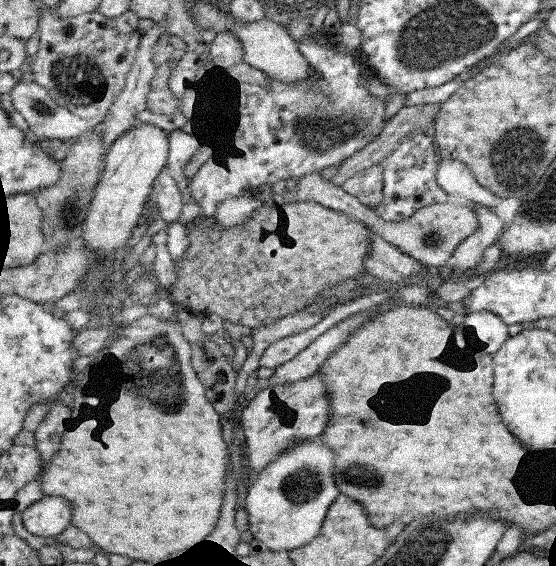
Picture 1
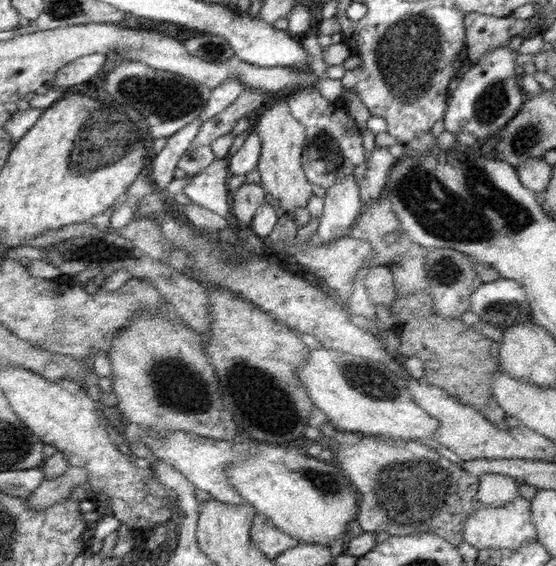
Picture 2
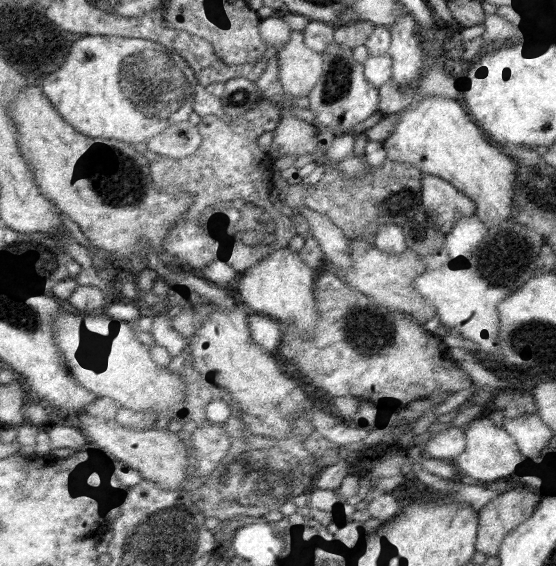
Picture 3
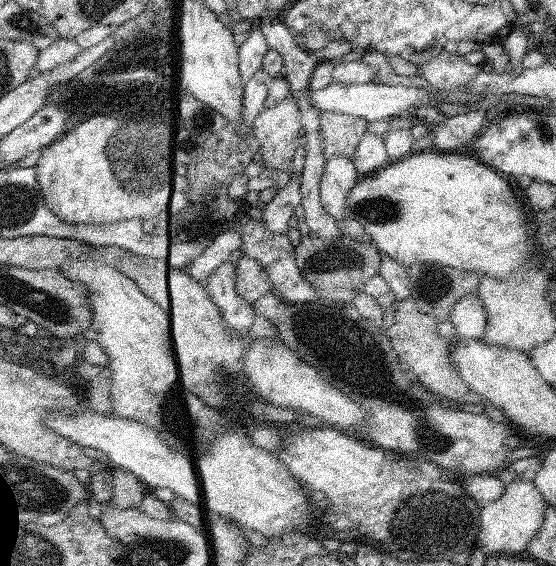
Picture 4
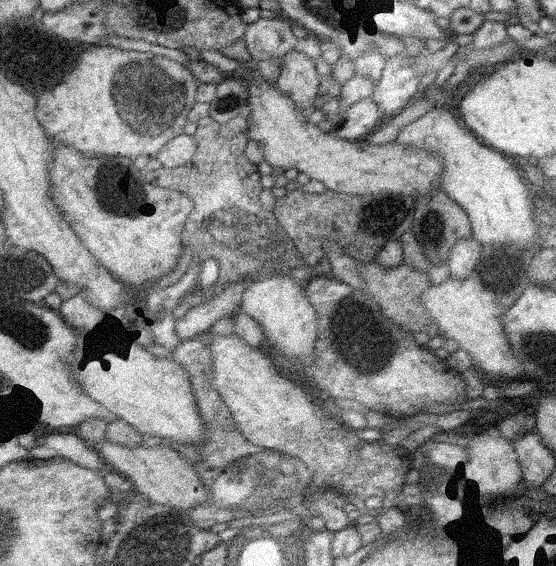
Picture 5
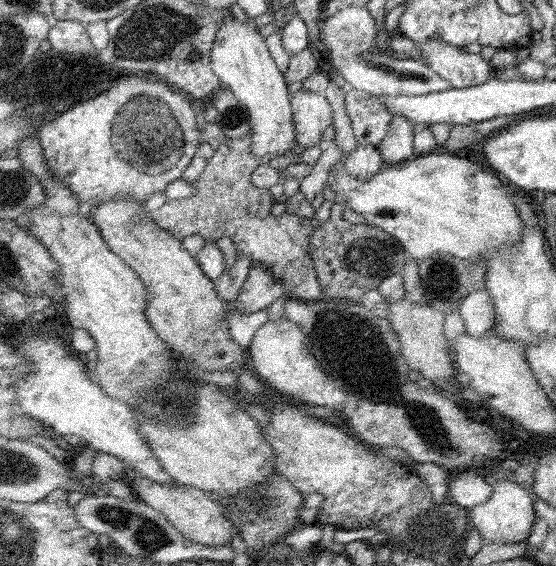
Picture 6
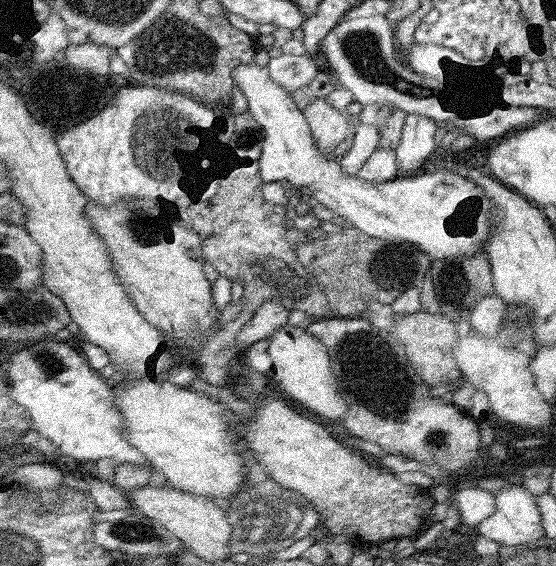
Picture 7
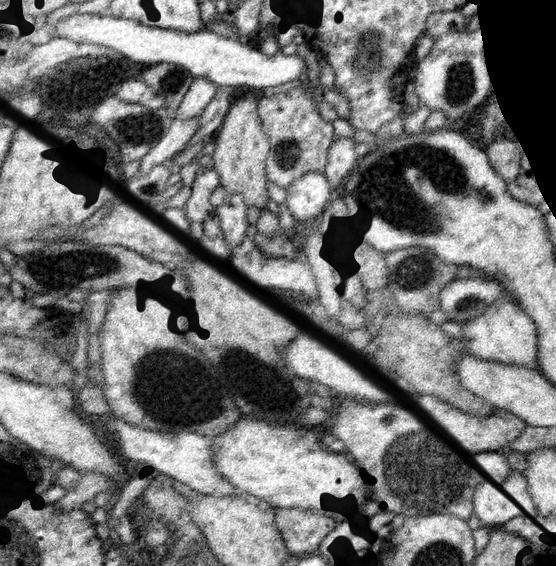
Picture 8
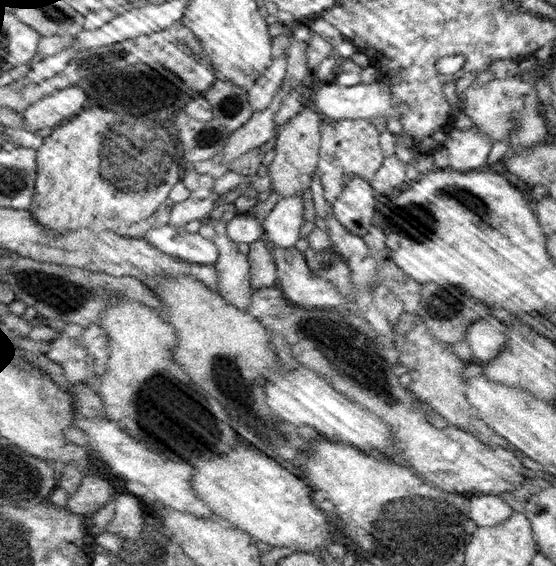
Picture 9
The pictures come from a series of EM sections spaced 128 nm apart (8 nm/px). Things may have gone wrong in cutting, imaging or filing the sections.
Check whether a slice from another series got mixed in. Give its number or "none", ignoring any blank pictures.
1

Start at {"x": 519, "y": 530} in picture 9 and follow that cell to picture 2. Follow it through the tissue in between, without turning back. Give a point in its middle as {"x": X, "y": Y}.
{"x": 508, "y": 529}

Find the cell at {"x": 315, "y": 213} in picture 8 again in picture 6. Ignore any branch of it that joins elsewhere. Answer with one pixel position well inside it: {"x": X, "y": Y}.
{"x": 365, "y": 162}

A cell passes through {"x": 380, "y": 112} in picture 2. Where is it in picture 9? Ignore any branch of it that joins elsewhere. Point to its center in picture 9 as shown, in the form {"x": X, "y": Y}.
{"x": 425, "y": 20}

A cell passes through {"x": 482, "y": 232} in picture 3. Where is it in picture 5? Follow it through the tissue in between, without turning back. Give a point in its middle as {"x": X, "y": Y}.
{"x": 466, "y": 255}

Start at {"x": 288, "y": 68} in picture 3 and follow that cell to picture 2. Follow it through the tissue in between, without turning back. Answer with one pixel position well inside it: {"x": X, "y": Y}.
{"x": 284, "y": 137}

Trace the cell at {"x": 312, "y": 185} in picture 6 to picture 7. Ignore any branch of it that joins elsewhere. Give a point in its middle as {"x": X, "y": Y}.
{"x": 367, "y": 138}

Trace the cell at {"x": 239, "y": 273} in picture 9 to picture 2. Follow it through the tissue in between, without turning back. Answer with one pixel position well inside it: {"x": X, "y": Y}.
{"x": 210, "y": 189}

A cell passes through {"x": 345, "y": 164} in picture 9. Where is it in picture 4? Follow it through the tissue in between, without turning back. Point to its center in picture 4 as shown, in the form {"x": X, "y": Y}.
{"x": 342, "y": 134}

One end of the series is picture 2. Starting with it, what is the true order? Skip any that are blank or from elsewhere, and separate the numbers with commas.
2, 8, 9, 4, 6, 7, 5, 3

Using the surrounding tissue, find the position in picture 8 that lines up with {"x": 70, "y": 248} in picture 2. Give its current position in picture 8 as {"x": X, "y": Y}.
{"x": 64, "y": 264}

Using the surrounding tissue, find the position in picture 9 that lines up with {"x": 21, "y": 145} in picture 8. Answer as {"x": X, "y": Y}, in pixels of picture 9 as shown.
{"x": 49, "y": 169}

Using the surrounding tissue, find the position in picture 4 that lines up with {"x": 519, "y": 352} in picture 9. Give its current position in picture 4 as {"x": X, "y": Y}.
{"x": 517, "y": 334}

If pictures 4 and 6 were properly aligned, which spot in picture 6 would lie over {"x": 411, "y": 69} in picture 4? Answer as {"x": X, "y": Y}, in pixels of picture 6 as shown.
{"x": 439, "y": 75}

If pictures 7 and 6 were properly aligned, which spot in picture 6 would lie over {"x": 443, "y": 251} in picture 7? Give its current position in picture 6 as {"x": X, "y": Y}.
{"x": 428, "y": 233}

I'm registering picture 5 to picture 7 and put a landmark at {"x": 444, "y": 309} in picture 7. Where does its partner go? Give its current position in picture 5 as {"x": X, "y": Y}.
{"x": 426, "y": 268}

